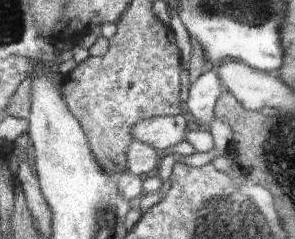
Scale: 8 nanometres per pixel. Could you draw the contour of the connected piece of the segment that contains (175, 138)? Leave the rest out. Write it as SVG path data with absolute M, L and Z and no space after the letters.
M177 113L141 120L135 127L135 137L136 142L143 142L161 152L184 141L186 131L187 122Z

